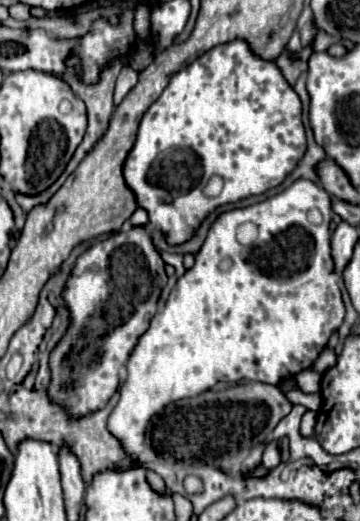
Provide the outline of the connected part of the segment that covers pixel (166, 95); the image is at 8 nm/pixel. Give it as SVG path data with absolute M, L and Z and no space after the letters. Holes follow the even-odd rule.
M234 40L230 44L222 44L216 46L212 50L208 50L206 54L202 54L198 60L194 60L190 66L186 66L184 70L180 70L178 74L172 76L170 84L166 86L166 90L162 92L162 96L146 110L140 128L138 128L138 136L136 136L136 144L132 148L132 152L128 154L126 162L124 162L124 178L126 184L134 190L138 204L148 212L150 222L160 226L168 238L168 242L172 244L180 244L184 242L188 236L192 236L192 232L200 226L200 222L204 220L204 216L208 212L212 212L216 206L220 204L228 204L228 202L238 202L242 198L248 196L256 196L256 194L264 194L270 188L276 188L278 184L282 184L282 180L294 170L294 166L298 164L298 160L302 158L302 154L306 152L306 134L304 134L304 126L302 126L302 104L298 94L290 88L290 84L284 80L284 76L280 74L278 66L274 62L262 62L260 58L254 58L246 46L246 42L242 40ZM210 176L222 176L224 178L224 188L220 192L220 196L216 198L208 198L200 192L200 182L208 180Z

